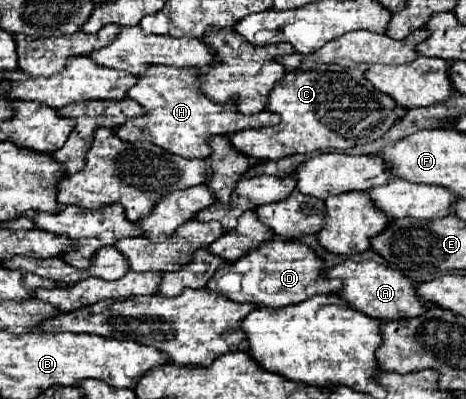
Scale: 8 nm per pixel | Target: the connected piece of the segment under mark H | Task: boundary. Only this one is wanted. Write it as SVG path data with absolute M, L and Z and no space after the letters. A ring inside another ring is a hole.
M166 65L148 67L148 73L142 75L138 83L128 91L128 97L146 107L148 115L130 119L126 125L114 129L116 135L122 141L130 143L150 141L174 155L206 159L212 151L208 147L208 139L214 135L230 135L252 127L272 127L280 123L280 117L270 111L262 111L258 115L244 115L236 109L234 101L226 101L220 105L212 99L206 99L206 95L198 87L200 77L196 75L198 69L176 69Z

